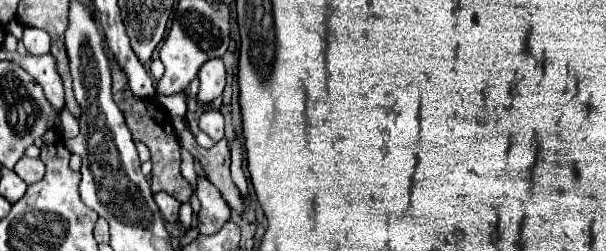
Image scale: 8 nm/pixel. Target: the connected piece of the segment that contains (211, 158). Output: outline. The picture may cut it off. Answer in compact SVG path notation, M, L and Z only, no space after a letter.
M185 124L185 130L181 132L179 136L179 144L189 152L193 154L195 160L199 160L201 168L205 170L207 178L217 186L217 190L221 192L221 196L225 198L225 202L237 210L237 212L243 212L243 200L241 200L241 194L237 190L237 186L233 184L231 180L231 172L229 172L229 150L227 150L227 140L223 138L221 142L217 142L211 150L205 150L201 148L197 142L195 142L195 136L191 132L191 128Z

